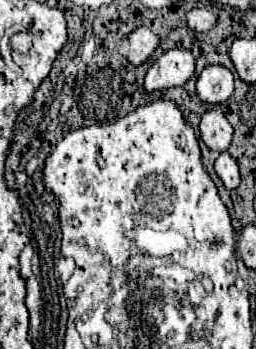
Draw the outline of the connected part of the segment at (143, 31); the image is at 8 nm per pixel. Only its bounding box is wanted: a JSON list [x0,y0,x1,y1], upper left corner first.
[126,27,160,67]

